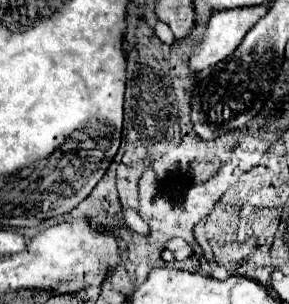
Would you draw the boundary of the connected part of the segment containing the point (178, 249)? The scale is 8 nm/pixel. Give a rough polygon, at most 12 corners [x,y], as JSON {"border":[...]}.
{"border":[[172,238],[166,248],[176,260],[192,256],[192,246],[182,238]]}

